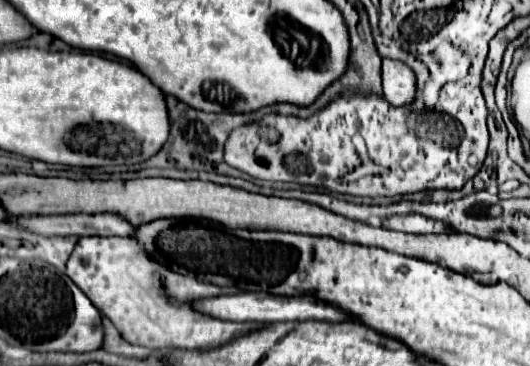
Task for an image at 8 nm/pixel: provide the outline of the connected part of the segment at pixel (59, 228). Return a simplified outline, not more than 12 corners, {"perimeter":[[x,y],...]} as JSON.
{"perimeter":[[117,213],[37,215],[17,223],[41,235],[121,235],[137,227]]}

